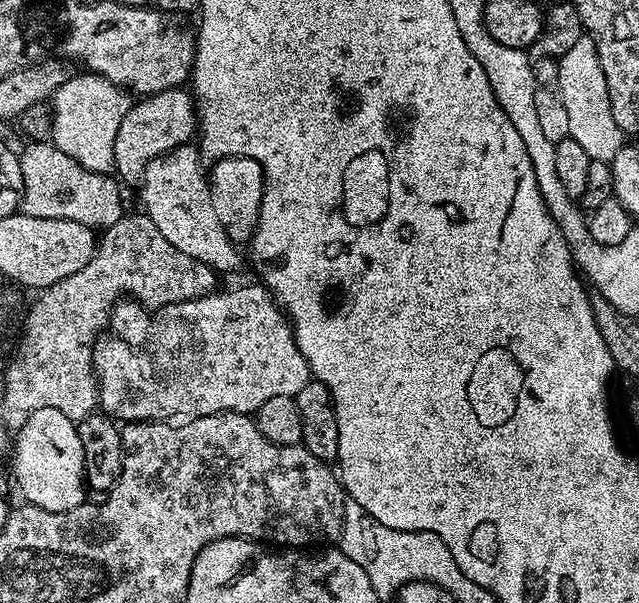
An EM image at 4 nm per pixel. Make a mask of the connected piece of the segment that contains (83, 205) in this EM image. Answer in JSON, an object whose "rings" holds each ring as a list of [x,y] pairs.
{"rings":[[[30,141],[25,146],[20,151],[19,158],[23,184],[21,210],[24,215],[35,218],[65,218],[67,221],[81,222],[92,230],[102,230],[124,215],[125,208],[120,198],[122,187],[112,175],[85,170],[79,162],[50,141]]]}

